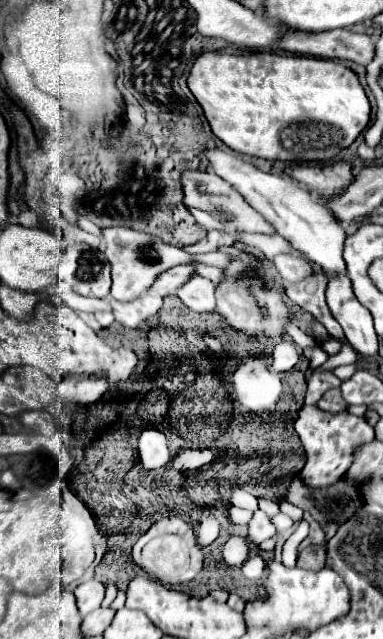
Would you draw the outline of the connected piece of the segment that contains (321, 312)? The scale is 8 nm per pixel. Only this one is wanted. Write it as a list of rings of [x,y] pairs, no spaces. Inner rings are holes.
[[[311,274],[307,278],[303,278],[301,282],[295,284],[287,284],[285,286],[285,294],[297,304],[301,306],[305,312],[313,314],[327,330],[333,338],[343,340],[345,336],[341,334],[341,326],[339,322],[333,318],[327,300],[325,300],[325,292],[327,292],[327,278],[323,274]]]

